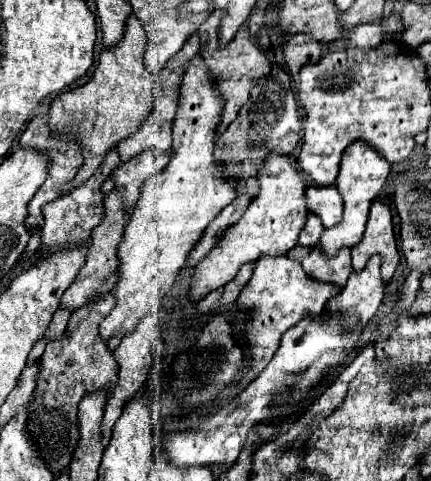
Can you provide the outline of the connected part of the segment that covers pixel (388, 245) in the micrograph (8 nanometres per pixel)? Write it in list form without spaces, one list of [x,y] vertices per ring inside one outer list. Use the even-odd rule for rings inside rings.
[[[375,202],[371,206],[371,214],[367,220],[367,228],[363,234],[363,240],[351,248],[353,256],[353,268],[363,270],[369,258],[379,256],[381,258],[381,278],[385,284],[391,282],[391,276],[401,260],[397,244],[395,244],[395,234],[393,234],[393,224],[391,224],[391,212],[385,204]]]

